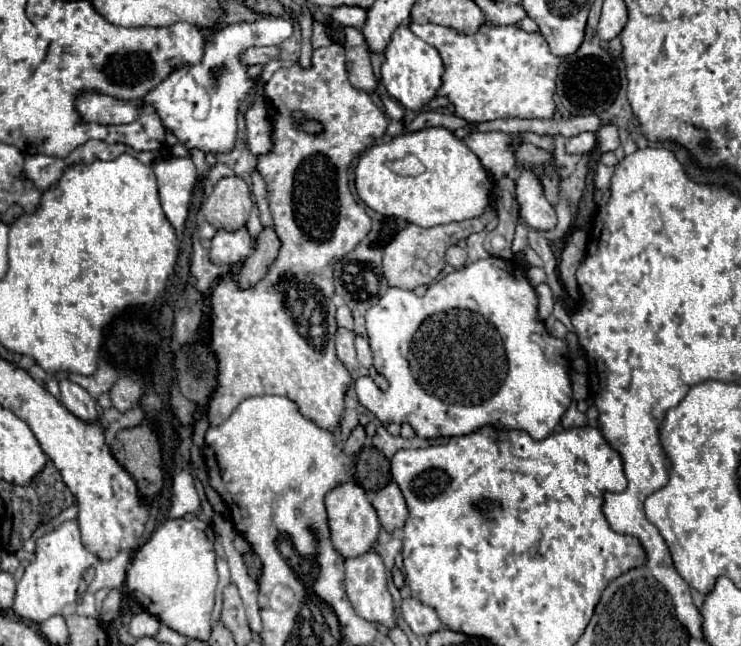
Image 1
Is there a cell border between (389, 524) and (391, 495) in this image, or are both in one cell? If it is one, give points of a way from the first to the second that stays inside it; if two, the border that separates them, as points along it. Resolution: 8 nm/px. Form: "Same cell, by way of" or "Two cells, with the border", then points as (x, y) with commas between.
Same cell, by way of (400, 517)

